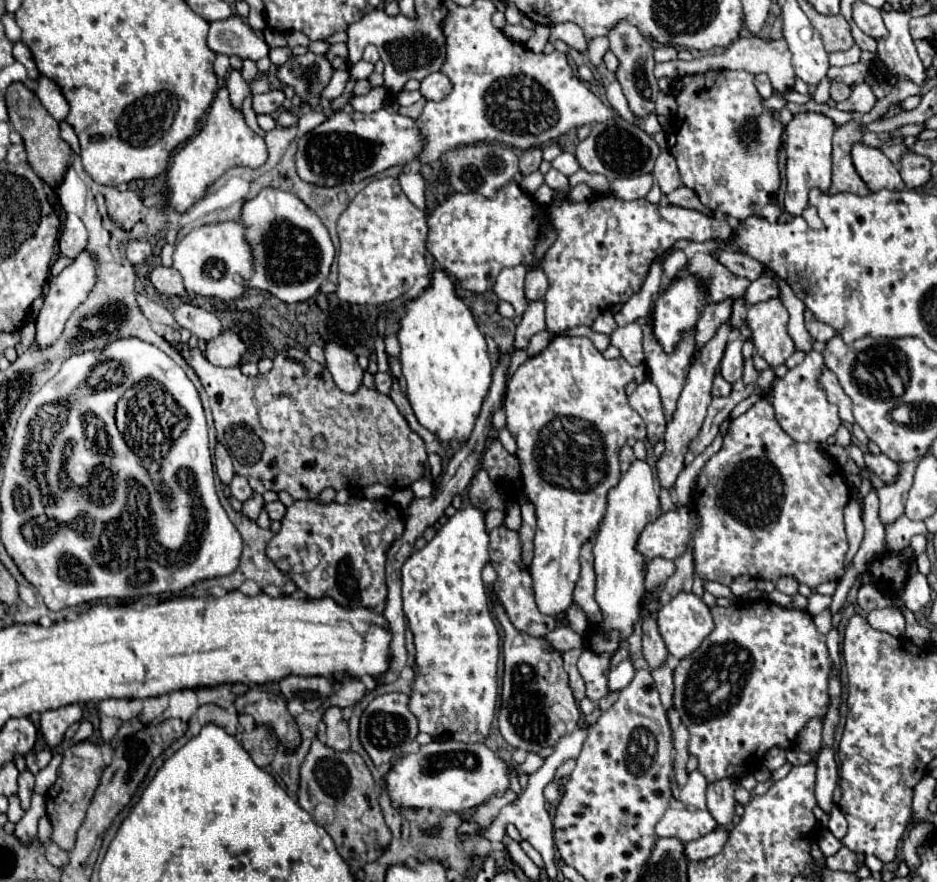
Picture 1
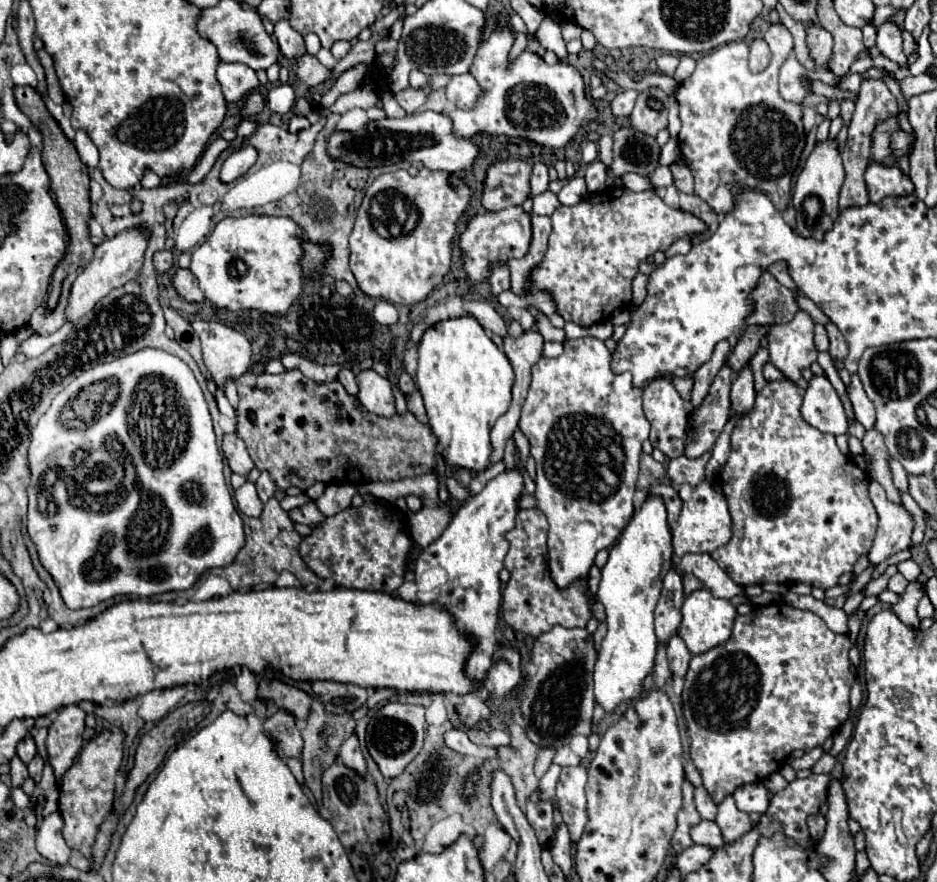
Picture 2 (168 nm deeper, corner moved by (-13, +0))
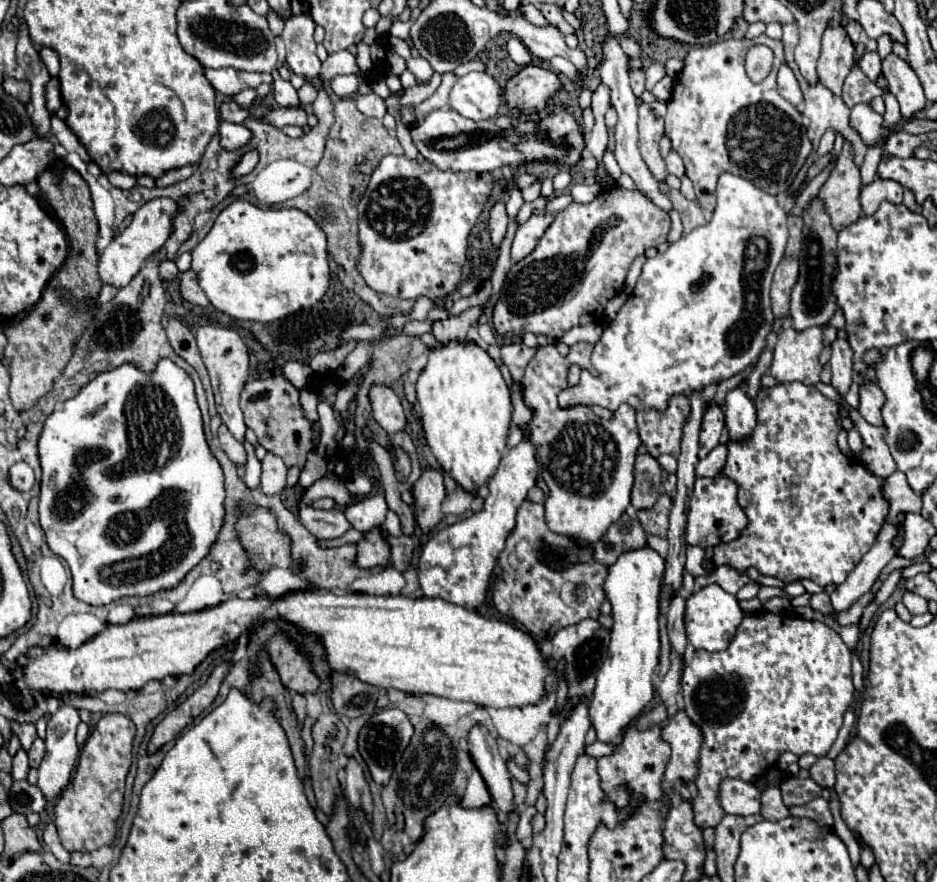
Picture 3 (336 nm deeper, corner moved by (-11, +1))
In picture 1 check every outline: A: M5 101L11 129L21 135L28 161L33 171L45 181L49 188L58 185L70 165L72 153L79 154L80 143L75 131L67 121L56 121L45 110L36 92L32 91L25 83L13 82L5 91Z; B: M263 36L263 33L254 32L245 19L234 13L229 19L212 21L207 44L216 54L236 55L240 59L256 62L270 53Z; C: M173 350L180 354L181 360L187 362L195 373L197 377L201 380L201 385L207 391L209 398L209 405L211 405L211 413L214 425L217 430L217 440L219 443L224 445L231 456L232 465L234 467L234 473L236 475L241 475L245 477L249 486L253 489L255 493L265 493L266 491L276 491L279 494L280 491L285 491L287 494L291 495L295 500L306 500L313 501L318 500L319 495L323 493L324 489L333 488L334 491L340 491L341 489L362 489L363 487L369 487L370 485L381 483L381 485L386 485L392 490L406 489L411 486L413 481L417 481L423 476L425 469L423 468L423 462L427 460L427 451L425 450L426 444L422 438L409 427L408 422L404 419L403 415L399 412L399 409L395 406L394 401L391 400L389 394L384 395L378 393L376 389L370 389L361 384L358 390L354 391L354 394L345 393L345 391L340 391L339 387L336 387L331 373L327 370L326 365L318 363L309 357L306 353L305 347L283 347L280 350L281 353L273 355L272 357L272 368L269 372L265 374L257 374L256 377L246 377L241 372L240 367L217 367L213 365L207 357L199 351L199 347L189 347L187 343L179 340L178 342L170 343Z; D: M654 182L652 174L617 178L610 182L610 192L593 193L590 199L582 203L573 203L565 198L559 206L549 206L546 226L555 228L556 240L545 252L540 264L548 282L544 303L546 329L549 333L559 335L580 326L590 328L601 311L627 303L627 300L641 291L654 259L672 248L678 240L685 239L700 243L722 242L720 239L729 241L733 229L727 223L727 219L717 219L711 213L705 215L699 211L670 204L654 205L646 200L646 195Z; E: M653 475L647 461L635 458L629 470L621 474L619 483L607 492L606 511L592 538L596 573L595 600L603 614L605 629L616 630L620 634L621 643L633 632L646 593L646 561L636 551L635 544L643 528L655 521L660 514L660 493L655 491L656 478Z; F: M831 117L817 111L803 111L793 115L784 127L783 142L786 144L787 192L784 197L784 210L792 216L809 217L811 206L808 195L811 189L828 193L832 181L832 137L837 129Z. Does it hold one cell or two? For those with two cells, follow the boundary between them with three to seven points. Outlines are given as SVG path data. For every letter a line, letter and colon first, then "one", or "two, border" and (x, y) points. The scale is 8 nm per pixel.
A: two, border (60, 122), (59, 134), (72, 152)
B: one
C: one
D: two, border (610, 191), (614, 196), (621, 199), (645, 198)
E: one
F: one

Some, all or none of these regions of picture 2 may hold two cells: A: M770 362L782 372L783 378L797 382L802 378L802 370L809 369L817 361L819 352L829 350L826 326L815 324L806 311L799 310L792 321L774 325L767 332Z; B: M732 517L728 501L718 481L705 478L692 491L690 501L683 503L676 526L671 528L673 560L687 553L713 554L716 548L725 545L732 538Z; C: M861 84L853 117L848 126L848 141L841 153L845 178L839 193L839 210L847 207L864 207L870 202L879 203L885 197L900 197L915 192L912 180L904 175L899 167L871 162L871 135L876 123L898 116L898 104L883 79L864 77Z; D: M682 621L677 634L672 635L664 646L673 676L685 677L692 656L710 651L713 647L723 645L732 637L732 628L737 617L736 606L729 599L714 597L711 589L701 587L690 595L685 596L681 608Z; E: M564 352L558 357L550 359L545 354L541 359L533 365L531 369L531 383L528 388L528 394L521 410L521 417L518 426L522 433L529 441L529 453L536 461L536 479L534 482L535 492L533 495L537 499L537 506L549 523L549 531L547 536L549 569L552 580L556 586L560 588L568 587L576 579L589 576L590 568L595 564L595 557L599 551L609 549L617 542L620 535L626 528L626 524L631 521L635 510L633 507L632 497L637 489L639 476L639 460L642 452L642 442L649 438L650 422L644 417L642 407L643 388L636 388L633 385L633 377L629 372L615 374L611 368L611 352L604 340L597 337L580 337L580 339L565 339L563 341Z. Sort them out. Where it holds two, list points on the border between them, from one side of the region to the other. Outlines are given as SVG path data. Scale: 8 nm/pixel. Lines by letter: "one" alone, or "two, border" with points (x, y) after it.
A: two, border (815, 324), (814, 343), (818, 352)
B: one
C: two, border (870, 161), (863, 175), (867, 196), (870, 201)
D: two, border (676, 634), (683, 640), (685, 647), (693, 655)
E: one

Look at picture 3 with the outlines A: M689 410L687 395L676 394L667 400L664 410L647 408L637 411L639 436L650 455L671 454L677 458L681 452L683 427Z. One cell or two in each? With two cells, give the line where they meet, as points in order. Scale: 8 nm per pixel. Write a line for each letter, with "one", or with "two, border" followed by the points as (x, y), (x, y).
A: one

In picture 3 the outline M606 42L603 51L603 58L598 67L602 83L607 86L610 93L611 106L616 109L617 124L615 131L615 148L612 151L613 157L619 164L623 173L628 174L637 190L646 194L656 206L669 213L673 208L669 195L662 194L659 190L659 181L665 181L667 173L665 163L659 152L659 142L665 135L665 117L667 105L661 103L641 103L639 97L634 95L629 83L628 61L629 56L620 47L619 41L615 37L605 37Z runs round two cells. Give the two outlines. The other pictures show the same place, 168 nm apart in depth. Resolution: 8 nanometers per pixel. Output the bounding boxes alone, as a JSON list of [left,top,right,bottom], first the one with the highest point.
[[598,37,673,213],[637,102,667,181]]

